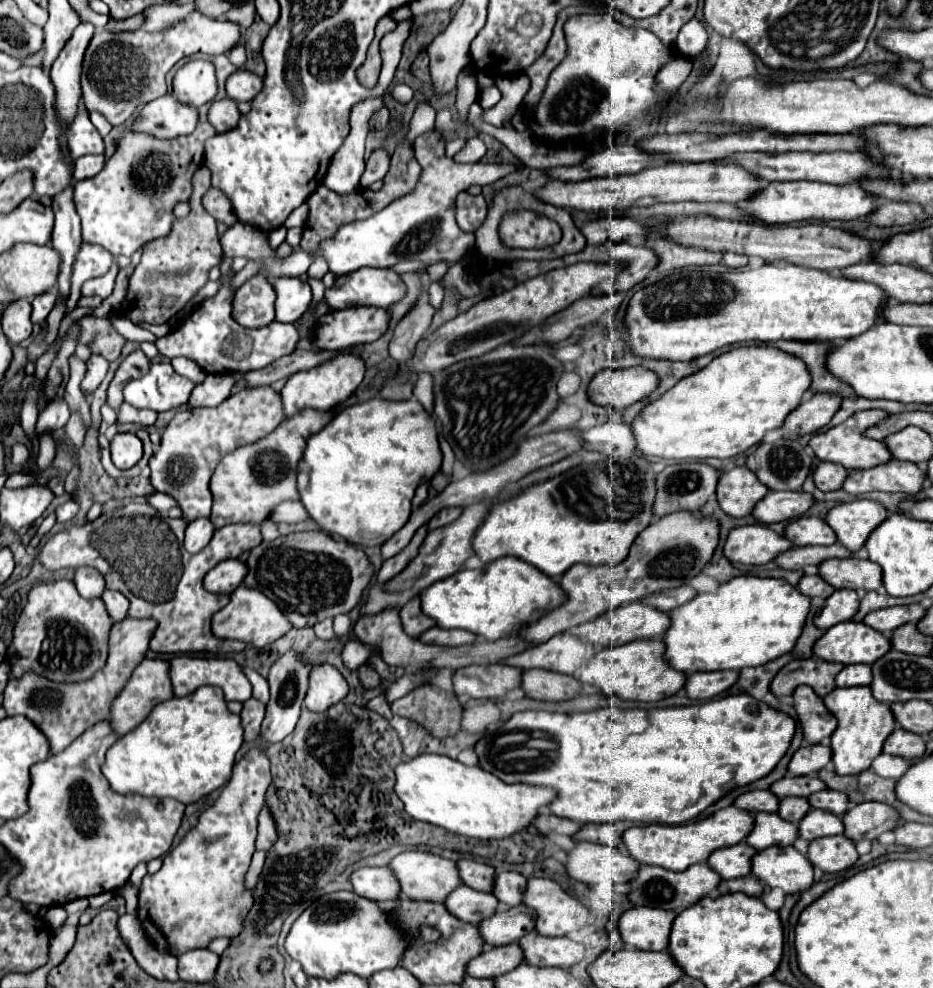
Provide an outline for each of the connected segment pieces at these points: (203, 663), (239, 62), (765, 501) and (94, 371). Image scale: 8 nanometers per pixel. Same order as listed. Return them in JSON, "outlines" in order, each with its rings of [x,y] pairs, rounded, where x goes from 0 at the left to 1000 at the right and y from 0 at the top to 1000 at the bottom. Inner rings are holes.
{"outlines":[[[[194,663],[194,665],[185,665],[181,669],[181,673],[183,673],[181,675],[181,685],[183,685],[183,691],[185,691],[188,705],[198,705],[198,703],[207,701],[215,693],[237,695],[243,710],[258,710],[260,712],[260,710],[265,710],[269,705],[269,691],[265,689],[258,675],[250,667],[233,667],[233,665],[218,667],[218,665]]],[[[262,45],[253,46],[247,53],[245,59],[248,64],[256,70],[260,70],[262,64],[264,62],[264,51]]],[[[824,497],[807,515],[807,523],[814,529],[835,529],[859,523],[871,511],[867,499],[856,497]]],[[[100,359],[100,361],[93,365],[93,378],[91,378],[89,386],[87,386],[87,396],[93,398],[93,402],[95,402],[95,400],[106,392],[106,388],[110,386],[110,382],[113,382],[113,378],[115,378],[115,371],[117,371],[117,367],[115,367],[110,361],[106,361],[106,359]]]]}

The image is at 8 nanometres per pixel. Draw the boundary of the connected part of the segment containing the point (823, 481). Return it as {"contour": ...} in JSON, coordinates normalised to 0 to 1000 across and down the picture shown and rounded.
{"contour":[[[878,467],[876,473],[871,475],[871,487],[874,487],[876,495],[880,495],[880,497],[901,495],[906,483],[908,483],[908,475],[904,471],[897,471],[897,469]]]}

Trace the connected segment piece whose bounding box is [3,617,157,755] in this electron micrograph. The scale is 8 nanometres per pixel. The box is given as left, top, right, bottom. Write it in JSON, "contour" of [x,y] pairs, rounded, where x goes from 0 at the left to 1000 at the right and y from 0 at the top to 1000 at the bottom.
{"contour":[[[132,627],[132,629],[123,629],[121,635],[119,635],[119,641],[117,641],[117,667],[115,667],[115,673],[102,681],[100,687],[95,689],[83,689],[83,691],[61,691],[61,689],[55,689],[46,683],[40,683],[40,681],[27,681],[25,685],[12,685],[8,695],[5,695],[5,707],[3,707],[3,718],[8,720],[8,724],[27,724],[29,728],[33,728],[40,738],[46,740],[46,744],[50,746],[53,750],[53,756],[55,756],[55,764],[59,762],[65,762],[72,754],[76,754],[76,750],[80,750],[93,736],[100,736],[102,732],[106,732],[108,728],[113,728],[117,724],[117,714],[121,710],[121,705],[128,703],[130,695],[134,695],[136,687],[140,685],[143,677],[155,667],[155,661],[160,657],[160,649],[166,641],[166,631],[162,627]]]}

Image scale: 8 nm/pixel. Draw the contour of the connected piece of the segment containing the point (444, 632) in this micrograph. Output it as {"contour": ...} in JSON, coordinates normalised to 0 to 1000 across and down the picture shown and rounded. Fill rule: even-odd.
{"contour":[[[462,635],[460,639],[451,641],[449,647],[453,651],[464,651],[464,653],[498,653],[498,651],[507,651],[511,645],[503,639],[496,637],[473,637],[473,635]]]}

